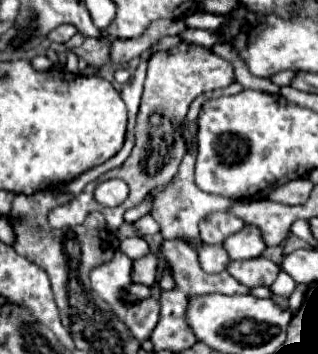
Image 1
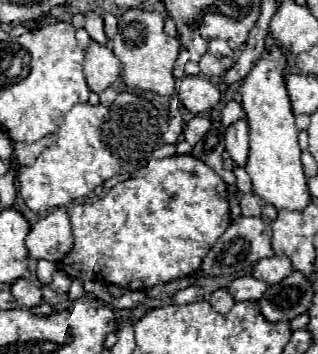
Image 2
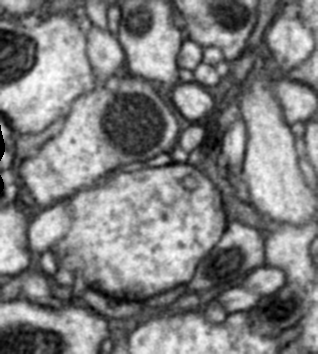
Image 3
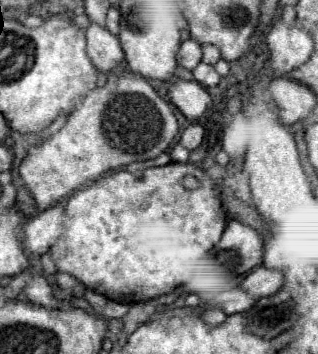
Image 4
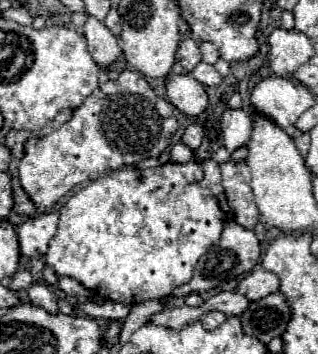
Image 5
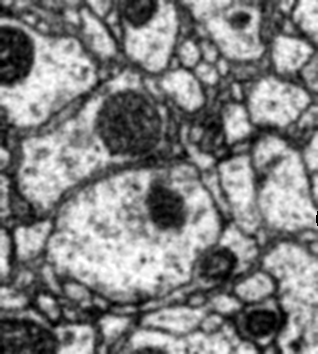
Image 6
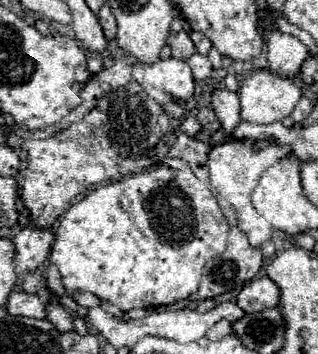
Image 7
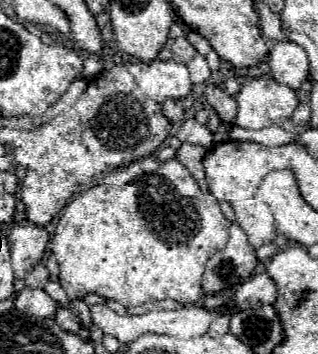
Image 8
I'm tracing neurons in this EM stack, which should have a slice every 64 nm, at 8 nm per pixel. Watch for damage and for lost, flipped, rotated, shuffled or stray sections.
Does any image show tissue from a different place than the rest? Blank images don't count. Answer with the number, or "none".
1

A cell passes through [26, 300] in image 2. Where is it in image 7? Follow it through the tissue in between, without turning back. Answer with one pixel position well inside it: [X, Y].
[63, 323]

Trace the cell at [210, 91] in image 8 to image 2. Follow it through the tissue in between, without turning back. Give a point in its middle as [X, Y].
[236, 137]

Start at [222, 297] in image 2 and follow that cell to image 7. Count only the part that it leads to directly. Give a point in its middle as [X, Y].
[222, 329]

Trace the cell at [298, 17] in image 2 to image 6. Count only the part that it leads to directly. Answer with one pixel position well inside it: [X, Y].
[289, 54]

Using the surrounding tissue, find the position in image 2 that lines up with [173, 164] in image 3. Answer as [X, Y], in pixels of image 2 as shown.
[177, 155]

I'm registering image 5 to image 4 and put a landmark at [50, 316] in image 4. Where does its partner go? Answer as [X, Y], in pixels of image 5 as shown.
[50, 316]

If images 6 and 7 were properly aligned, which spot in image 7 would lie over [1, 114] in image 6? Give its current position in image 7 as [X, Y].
[8, 120]

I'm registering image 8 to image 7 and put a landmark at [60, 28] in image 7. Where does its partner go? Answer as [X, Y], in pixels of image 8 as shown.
[59, 33]

